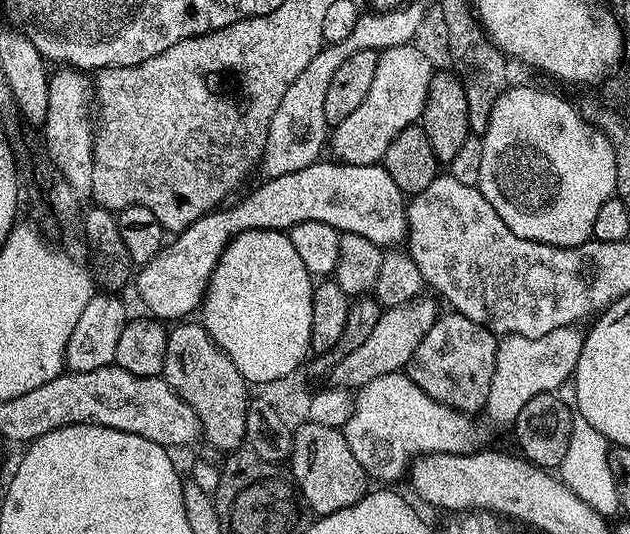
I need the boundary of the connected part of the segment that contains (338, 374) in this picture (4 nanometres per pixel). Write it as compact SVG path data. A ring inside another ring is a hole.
M421 296L404 305L385 309L373 331L370 332L369 339L362 344L361 348L358 348L358 351L350 352L331 370L330 379L333 380L331 383L339 389L359 390L378 376L403 371L413 358L414 351L423 337L439 318L440 308L436 304L437 299L432 298Z

